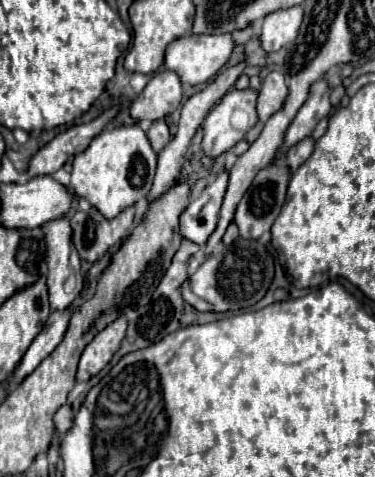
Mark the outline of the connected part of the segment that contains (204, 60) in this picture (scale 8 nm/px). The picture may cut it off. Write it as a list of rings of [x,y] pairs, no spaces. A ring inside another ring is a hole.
[[[186,34],[184,38],[172,40],[170,46],[166,48],[166,60],[164,66],[168,70],[174,70],[182,82],[186,84],[202,84],[208,82],[216,72],[226,64],[234,48],[232,36],[230,34]]]

